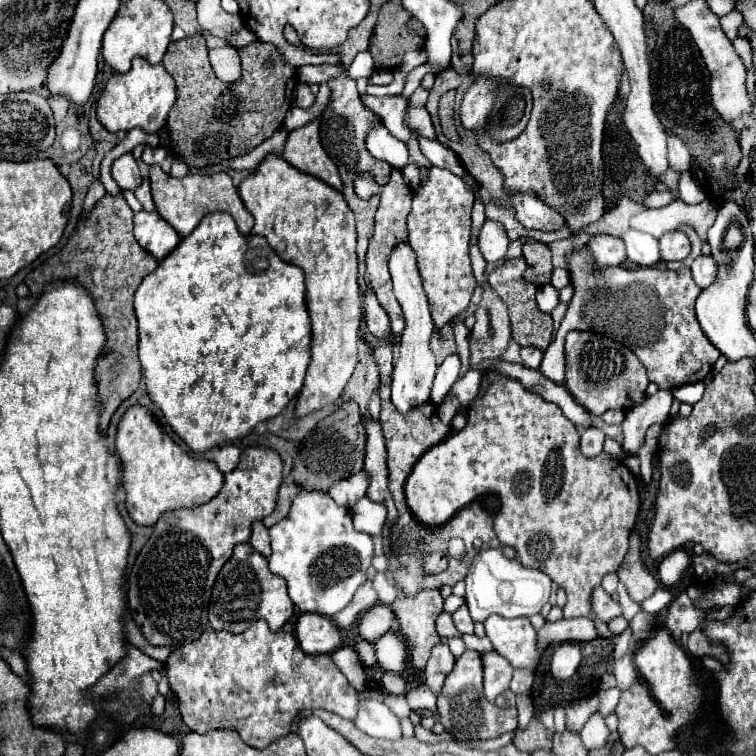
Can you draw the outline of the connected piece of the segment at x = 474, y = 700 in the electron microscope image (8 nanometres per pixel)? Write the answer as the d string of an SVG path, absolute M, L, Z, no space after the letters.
M465 650L457 660L453 672L447 676L441 694L437 694L437 712L439 722L443 724L445 732L461 742L475 740L475 738L497 738L505 732L513 732L517 728L517 710L501 710L499 706L491 704L483 694L483 666L481 654L473 650Z

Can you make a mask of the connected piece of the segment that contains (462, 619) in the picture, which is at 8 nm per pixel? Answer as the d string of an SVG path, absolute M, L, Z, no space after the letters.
M465 604L457 612L453 612L453 624L461 634L473 634L473 620Z

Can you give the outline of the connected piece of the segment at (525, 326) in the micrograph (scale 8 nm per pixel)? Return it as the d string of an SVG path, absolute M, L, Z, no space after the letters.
M515 258L515 260L505 260L499 264L491 274L489 274L489 284L491 288L501 296L501 300L509 308L509 318L511 318L511 328L513 328L513 340L519 346L535 346L539 350L545 350L551 344L551 334L553 334L553 320L549 314L541 312L537 302L535 302L535 292L537 286L529 284L523 280L525 272L525 258Z

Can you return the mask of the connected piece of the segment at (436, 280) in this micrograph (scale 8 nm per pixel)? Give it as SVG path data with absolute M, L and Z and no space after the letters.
M435 166L429 168L427 182L413 194L411 214L407 220L409 244L419 258L423 288L427 292L431 318L437 328L443 328L469 308L471 294L477 286L469 256L474 201L471 188L459 176Z

